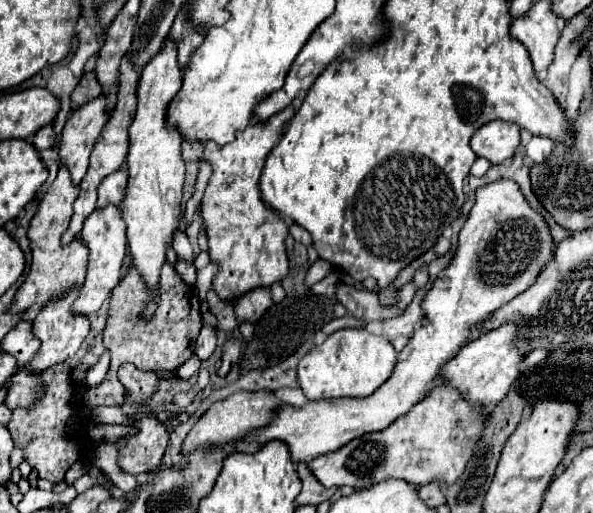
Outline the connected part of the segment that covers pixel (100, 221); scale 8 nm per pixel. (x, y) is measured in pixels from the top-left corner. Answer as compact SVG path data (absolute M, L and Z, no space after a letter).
M108 204L104 208L96 208L86 218L80 234L90 248L90 256L88 256L88 274L86 274L86 280L80 288L80 296L72 304L72 310L76 314L90 314L90 312L94 312L102 306L106 296L120 282L120 268L122 268L122 262L124 262L124 256L126 256L128 240L126 240L124 222L120 222L120 212L114 204Z

